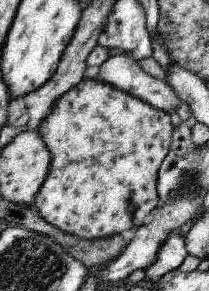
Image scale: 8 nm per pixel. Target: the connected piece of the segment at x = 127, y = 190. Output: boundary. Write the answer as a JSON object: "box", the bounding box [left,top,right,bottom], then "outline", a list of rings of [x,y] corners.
{"box":[31,78,171,241],"outline":[[[86,78],[63,93],[49,111],[37,129],[49,149],[51,165],[31,204],[36,213],[65,234],[87,241],[129,235],[143,226],[159,205],[157,175],[171,145],[170,115],[137,97]]]}

